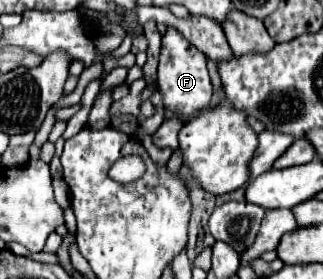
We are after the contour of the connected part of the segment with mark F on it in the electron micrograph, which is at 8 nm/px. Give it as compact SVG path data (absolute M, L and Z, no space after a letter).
M169 28L161 40L157 82L159 82L163 100L165 100L165 108L181 118L195 116L197 112L205 110L211 102L213 84L211 84L211 78L207 72L205 54L201 54L195 46L189 46L189 40L185 40L175 28Z

